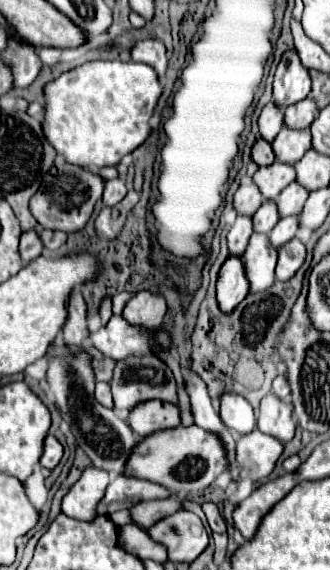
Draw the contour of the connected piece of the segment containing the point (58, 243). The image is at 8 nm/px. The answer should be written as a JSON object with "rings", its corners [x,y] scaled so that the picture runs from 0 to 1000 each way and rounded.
{"rings":[[[133,402],[127,409],[127,426],[133,426],[133,433],[139,437],[158,437],[158,440],[176,440],[176,437],[188,437],[188,430],[200,426],[200,409],[188,409],[188,405],[145,405],[145,402]]]}

